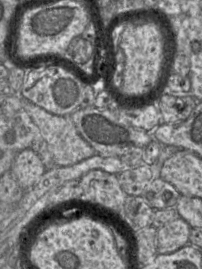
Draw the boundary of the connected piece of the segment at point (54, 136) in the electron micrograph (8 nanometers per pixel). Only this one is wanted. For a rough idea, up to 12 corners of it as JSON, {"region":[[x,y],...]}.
{"region":[[20,96],[55,166],[97,154],[70,116],[47,112]]}

